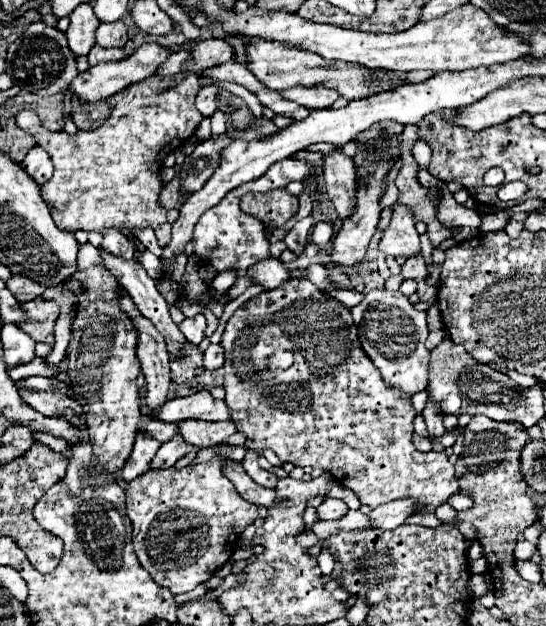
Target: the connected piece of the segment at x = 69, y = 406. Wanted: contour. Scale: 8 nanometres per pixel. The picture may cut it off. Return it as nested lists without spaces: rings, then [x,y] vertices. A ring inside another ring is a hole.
[[[19,388],[19,394],[21,394],[23,402],[33,406],[43,416],[53,416],[53,414],[57,414],[57,410],[73,410],[77,414],[77,420],[85,422],[85,418],[81,418],[81,404],[75,398],[67,398],[63,394],[53,394],[53,392],[21,390],[21,388]]]

